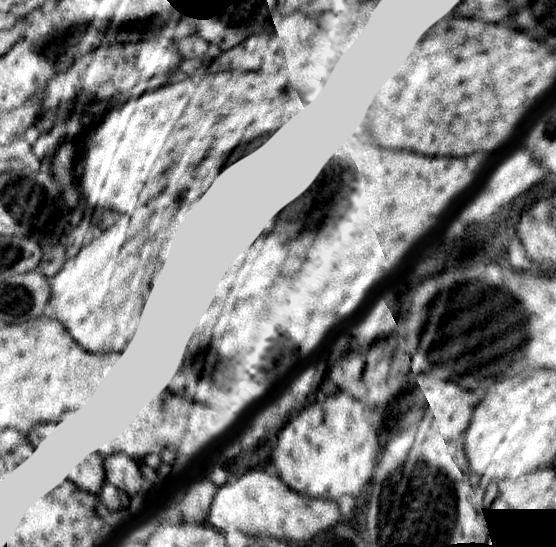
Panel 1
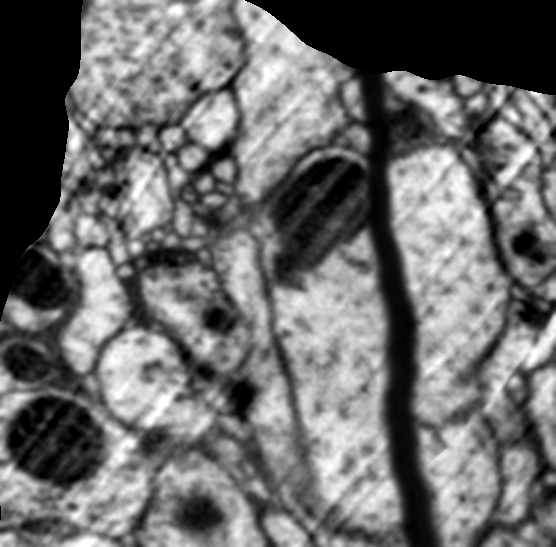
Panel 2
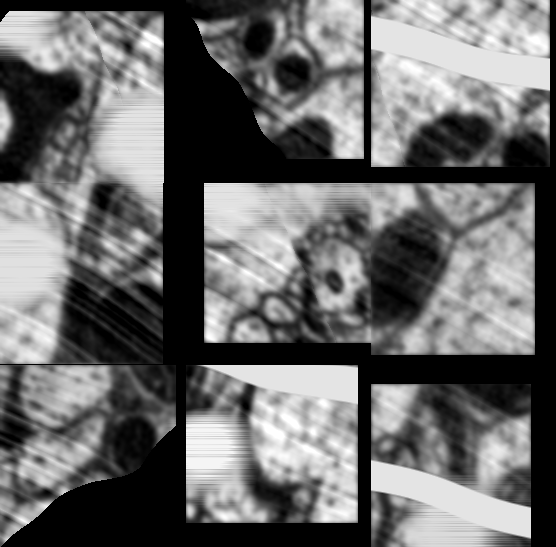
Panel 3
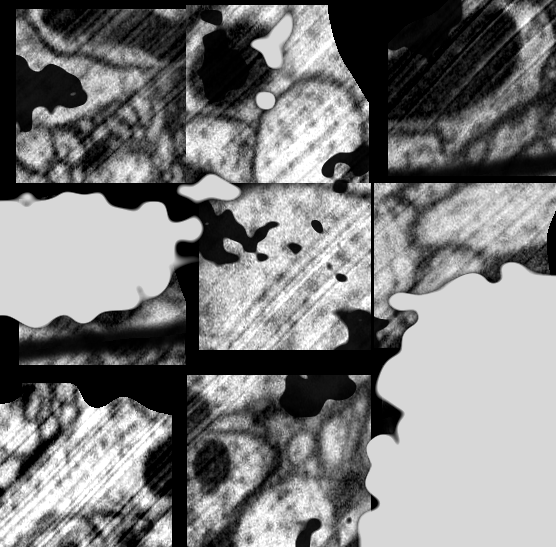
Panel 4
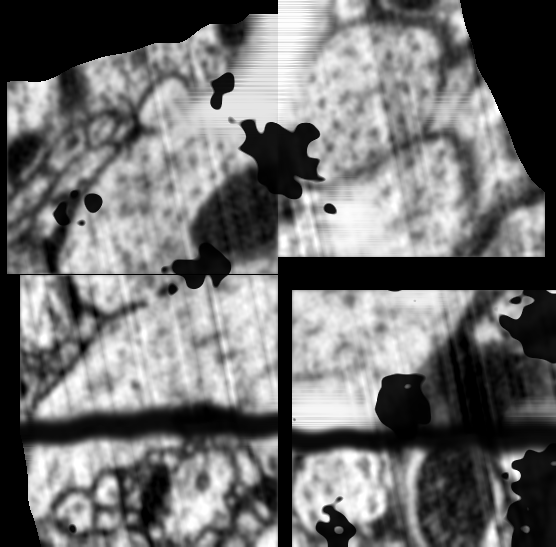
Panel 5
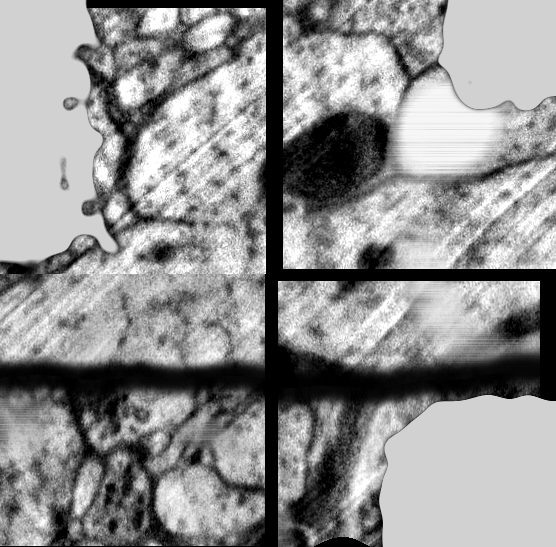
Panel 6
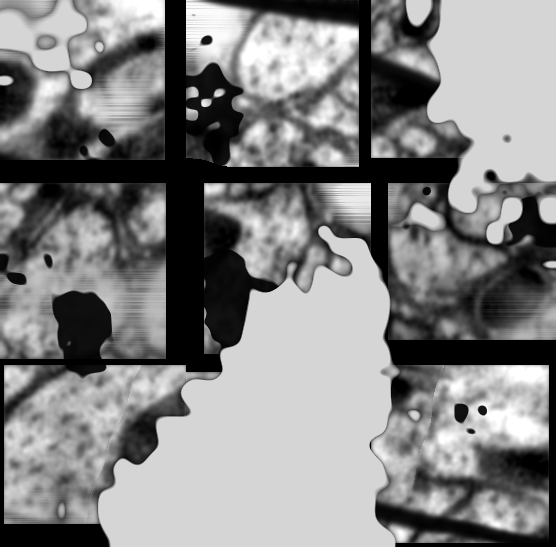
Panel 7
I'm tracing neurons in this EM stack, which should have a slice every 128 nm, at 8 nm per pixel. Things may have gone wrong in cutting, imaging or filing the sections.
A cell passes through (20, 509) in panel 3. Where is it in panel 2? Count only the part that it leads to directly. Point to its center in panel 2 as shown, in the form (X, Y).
(64, 209)

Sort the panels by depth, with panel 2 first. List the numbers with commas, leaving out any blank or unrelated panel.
2, 4, 1, 3, 5, 6, 7

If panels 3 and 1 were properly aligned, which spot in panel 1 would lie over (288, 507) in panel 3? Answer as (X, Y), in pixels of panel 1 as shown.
(92, 205)

